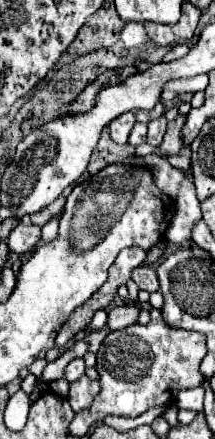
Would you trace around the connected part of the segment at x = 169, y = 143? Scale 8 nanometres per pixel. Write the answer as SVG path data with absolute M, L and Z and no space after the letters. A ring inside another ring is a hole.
M178 115L174 121L168 123L168 131L164 135L164 141L158 147L158 151L162 155L176 155L176 153L180 153L180 149L184 147L184 143L182 143L182 127L184 127L184 123L186 123L184 115Z

